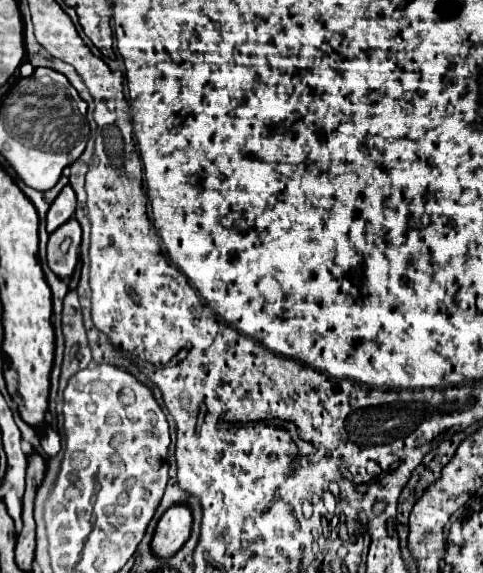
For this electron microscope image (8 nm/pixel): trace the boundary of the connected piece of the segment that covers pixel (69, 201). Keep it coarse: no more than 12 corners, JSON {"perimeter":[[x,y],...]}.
{"perimeter":[[67,185],[47,213],[47,231],[69,221],[77,207],[75,191]]}

